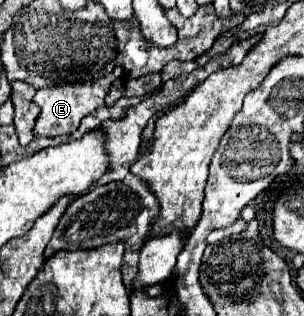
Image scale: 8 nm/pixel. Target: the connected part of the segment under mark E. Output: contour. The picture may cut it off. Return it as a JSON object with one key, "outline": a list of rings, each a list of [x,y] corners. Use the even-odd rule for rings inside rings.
{"outline":[[[119,66],[115,67],[113,72],[105,77],[97,80],[86,82],[67,82],[67,84],[59,84],[59,86],[51,86],[51,88],[39,88],[35,94],[35,100],[41,108],[41,114],[37,118],[37,126],[35,126],[35,136],[63,136],[63,134],[73,134],[79,126],[79,122],[95,112],[97,108],[103,106],[103,96],[95,94],[95,90],[99,86],[111,86],[116,78],[123,75],[123,69]]]}

